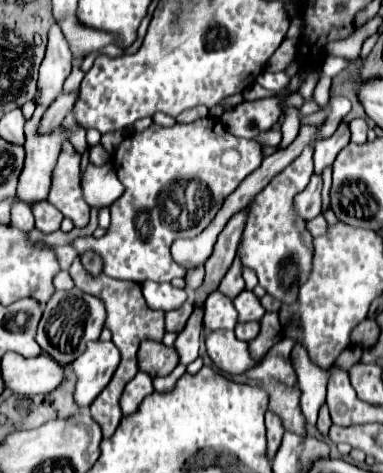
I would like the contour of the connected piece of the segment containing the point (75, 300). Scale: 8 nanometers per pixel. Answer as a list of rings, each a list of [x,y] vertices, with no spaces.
[[[72,288],[66,292],[54,292],[52,298],[44,306],[44,316],[38,324],[36,340],[46,354],[50,354],[56,362],[66,364],[78,358],[86,350],[86,344],[90,340],[100,338],[104,320],[106,320],[106,310],[100,298],[86,294],[80,288]]]

